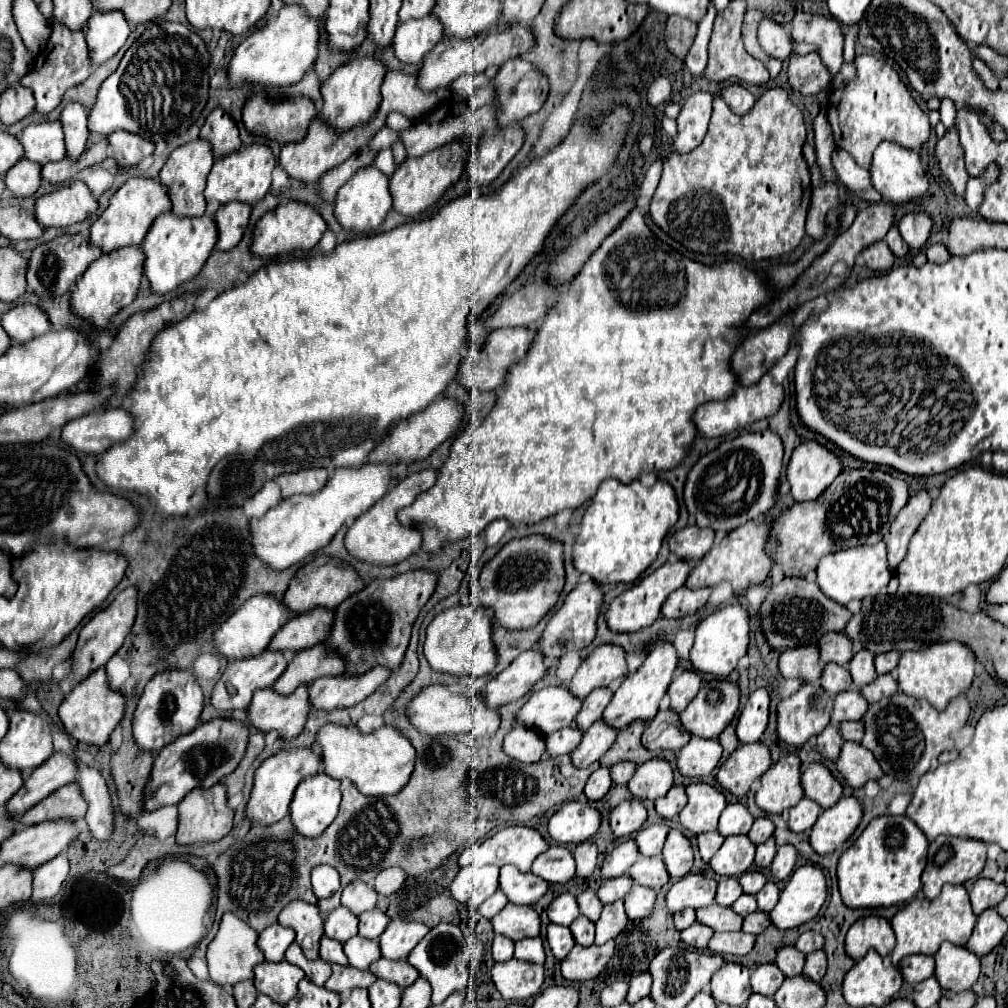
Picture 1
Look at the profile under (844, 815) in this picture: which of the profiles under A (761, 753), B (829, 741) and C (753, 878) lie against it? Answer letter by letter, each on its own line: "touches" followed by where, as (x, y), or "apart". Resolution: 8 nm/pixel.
A: apart
B: apart
C: apart

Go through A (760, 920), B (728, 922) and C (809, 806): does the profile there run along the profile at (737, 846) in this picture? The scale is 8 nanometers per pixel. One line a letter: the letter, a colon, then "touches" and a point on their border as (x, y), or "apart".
A: apart
B: apart
C: apart

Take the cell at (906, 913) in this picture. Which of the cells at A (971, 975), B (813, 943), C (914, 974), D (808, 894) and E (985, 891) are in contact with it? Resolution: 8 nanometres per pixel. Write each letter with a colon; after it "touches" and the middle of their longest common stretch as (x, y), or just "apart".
A: touches (951, 944)
B: apart
C: touches (914, 954)
D: apart
E: touches (971, 905)

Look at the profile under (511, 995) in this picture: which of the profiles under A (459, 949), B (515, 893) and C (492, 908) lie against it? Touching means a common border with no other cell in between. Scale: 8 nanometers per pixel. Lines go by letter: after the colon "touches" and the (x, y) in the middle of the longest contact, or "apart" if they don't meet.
A: apart
B: apart
C: apart

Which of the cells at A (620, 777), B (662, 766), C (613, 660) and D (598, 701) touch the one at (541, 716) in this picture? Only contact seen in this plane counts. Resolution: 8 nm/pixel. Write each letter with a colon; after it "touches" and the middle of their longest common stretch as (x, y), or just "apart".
A: apart
B: apart
C: touches (571, 693)
D: touches (577, 712)

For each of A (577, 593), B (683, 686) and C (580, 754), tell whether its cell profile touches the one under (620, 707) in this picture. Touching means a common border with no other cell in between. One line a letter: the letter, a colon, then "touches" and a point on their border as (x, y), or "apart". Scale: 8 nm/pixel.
A: apart
B: touches (671, 681)
C: touches (609, 725)

